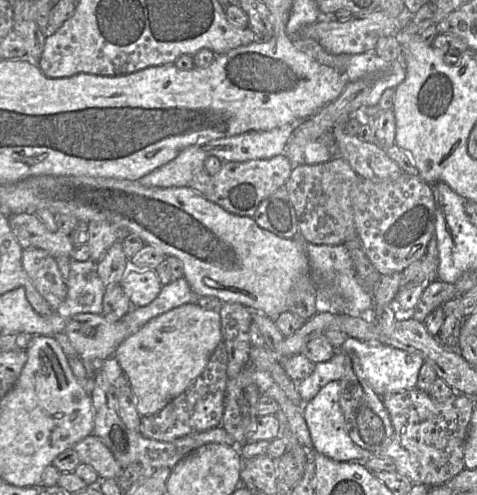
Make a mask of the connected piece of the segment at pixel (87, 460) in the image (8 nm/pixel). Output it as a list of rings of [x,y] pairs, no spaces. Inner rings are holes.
[[[94,434],[76,443],[73,449],[77,452],[80,463],[91,466],[100,479],[117,479],[123,470],[112,452]]]

